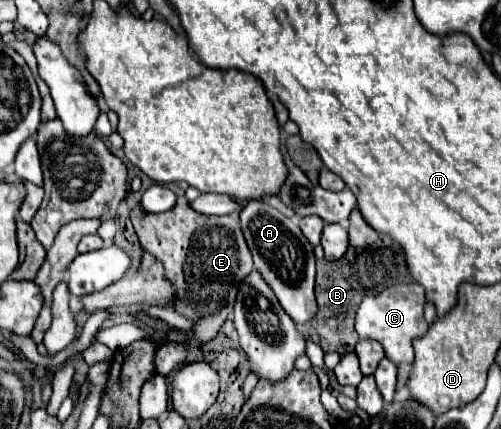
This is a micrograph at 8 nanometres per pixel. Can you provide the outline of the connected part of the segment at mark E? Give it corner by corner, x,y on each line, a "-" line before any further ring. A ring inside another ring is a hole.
179,197
179,203
171,211
165,211
165,213
145,213
143,207
137,205
131,209
131,221
137,231
141,247
145,251
149,251
151,255
155,255
163,263
165,275
177,291
177,297
175,297
171,309
185,315
187,319
193,319
197,325
193,331
187,331
189,343
201,345
201,343
213,339
219,333
223,321
233,313
235,291
239,289
239,281
243,281
243,275
247,275
247,271
253,271
251,251
249,251
249,247
243,239
241,227
239,227
239,213
233,211
223,217
203,215
203,213
193,211
185,197

